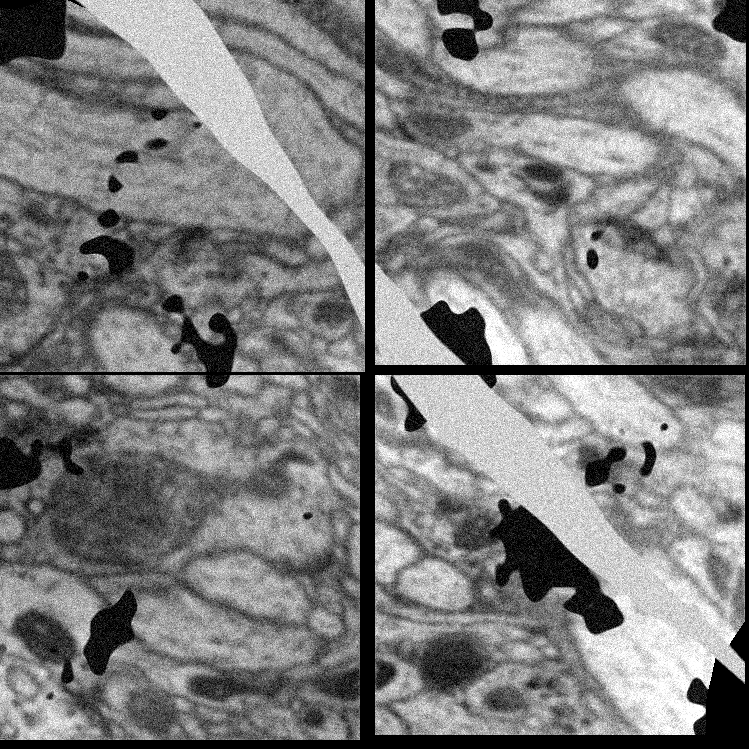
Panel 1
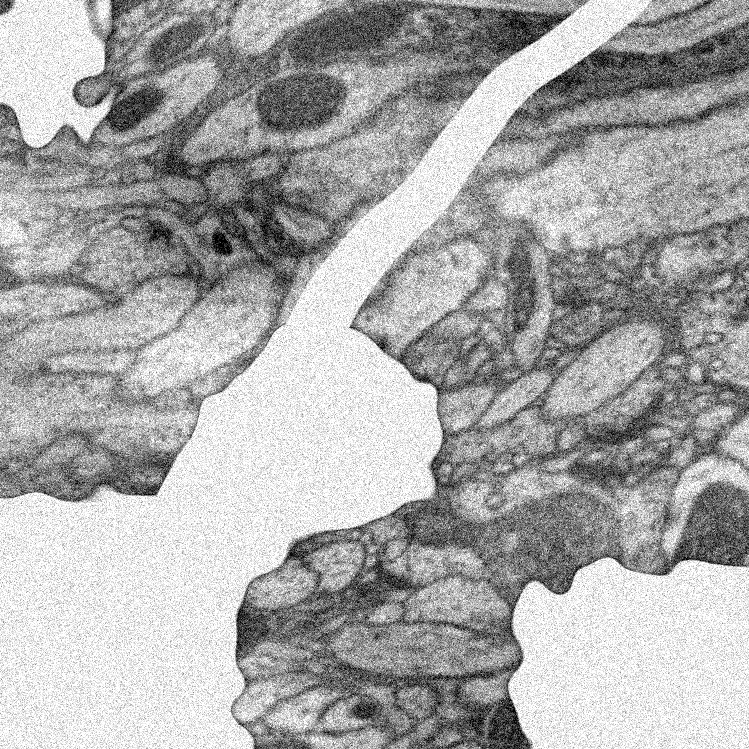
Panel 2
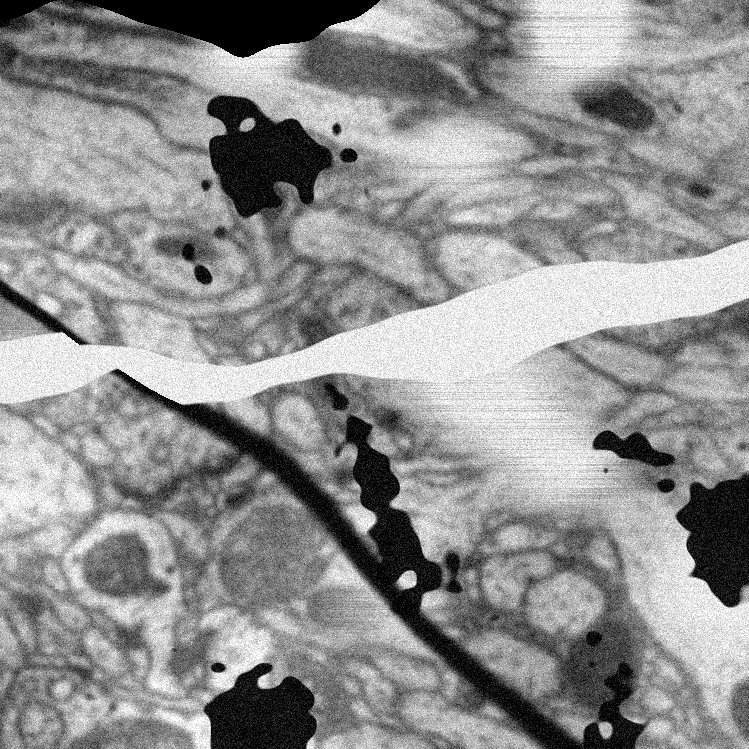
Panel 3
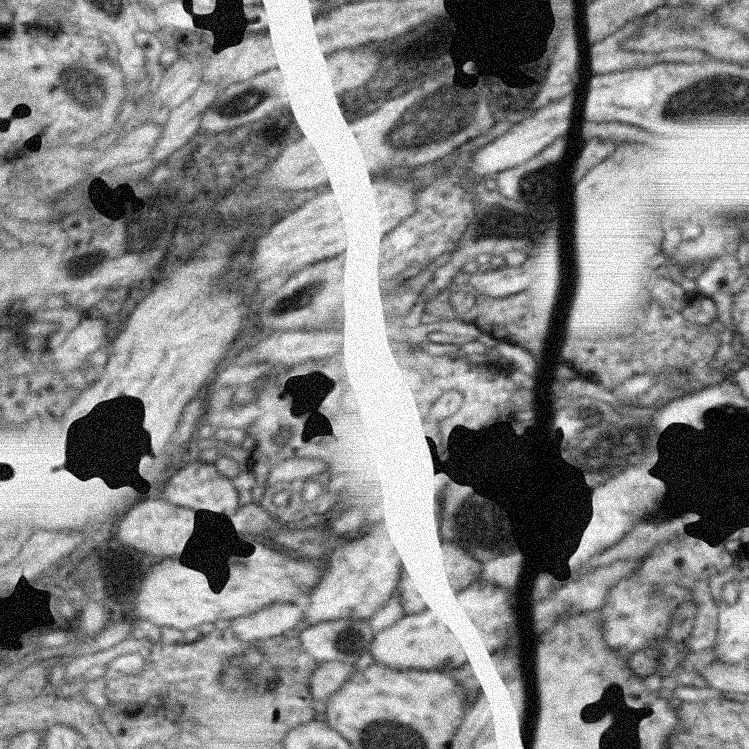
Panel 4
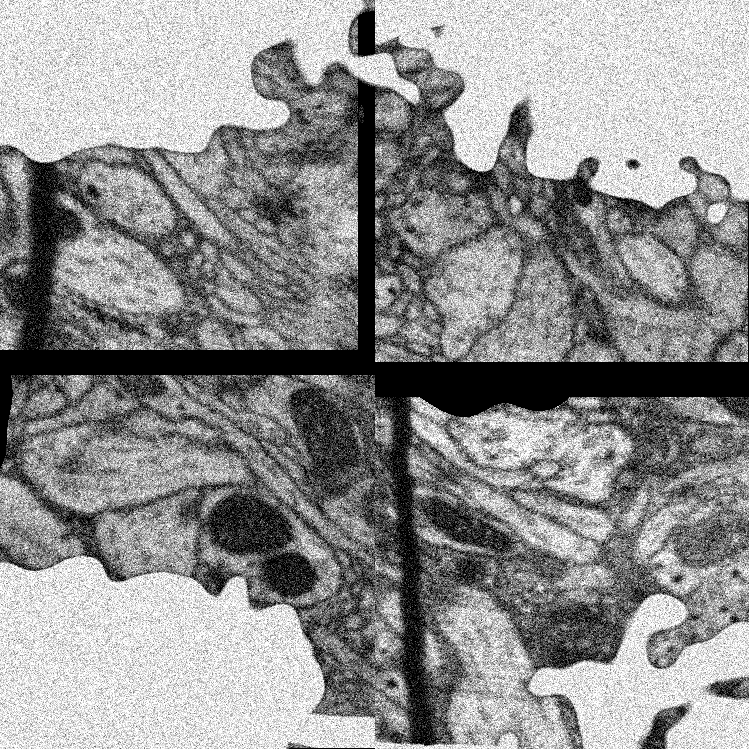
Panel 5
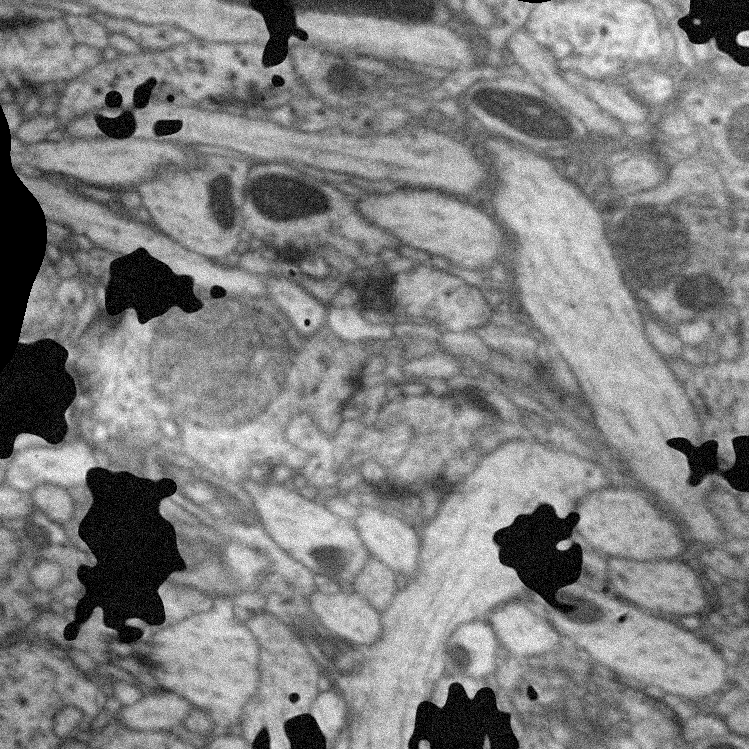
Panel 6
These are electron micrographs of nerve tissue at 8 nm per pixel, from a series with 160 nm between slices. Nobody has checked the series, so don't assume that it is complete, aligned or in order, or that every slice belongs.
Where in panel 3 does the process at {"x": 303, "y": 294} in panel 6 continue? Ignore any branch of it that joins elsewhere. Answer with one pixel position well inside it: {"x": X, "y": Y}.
{"x": 292, "y": 418}

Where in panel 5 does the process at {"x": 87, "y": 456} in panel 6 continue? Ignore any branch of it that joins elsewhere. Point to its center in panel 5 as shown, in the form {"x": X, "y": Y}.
{"x": 420, "y": 64}

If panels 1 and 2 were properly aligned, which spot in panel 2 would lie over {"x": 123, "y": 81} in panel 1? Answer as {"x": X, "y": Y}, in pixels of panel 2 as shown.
{"x": 650, "y": 98}

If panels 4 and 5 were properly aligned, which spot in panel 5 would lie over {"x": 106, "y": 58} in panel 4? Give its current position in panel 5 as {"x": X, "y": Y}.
{"x": 707, "y": 516}

